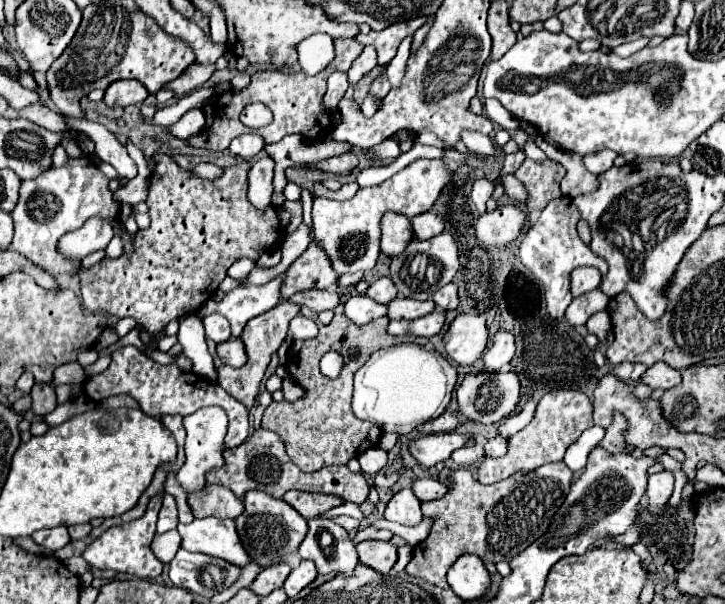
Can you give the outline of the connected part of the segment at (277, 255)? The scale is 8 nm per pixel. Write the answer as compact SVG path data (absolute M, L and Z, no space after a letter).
M275 250L272 252L264 253L256 262L258 268L264 269L276 266L281 260L281 251Z

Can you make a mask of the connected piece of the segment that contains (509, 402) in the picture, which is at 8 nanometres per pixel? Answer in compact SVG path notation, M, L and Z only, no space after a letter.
M510 371L510 373L468 373L462 381L462 385L458 387L458 405L460 405L460 413L464 417L468 417L470 421L476 423L500 423L502 419L510 417L520 401L520 381L518 377Z

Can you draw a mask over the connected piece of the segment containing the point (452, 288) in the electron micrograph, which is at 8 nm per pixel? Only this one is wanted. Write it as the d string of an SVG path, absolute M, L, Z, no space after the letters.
M456 283L444 285L442 289L438 289L438 293L434 293L432 299L444 311L454 311L458 307L458 285Z

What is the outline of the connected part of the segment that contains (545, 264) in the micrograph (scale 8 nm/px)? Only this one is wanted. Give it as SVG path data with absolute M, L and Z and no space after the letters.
M558 197L542 209L538 223L534 223L526 231L526 235L520 243L520 259L534 273L534 277L538 277L538 281L544 283L548 313L554 319L564 317L566 307L573 299L570 291L570 273L574 271L574 267L580 267L580 265L597 267L602 278L606 277L606 273L608 273L606 261L602 261L596 253L592 253L592 249L578 237L578 231L576 231L578 219L580 219L580 213L578 213L576 205L572 203L572 199Z

